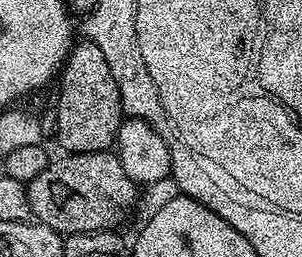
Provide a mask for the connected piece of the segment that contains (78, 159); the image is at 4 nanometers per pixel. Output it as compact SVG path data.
M112 150L96 151L95 153L66 154L65 159L51 161L39 177L35 177L28 183L29 204L31 216L36 222L47 225L52 231L64 237L66 235L78 235L88 231L107 231L116 228L117 222L124 217L125 211L129 211L137 203L138 184L134 183L127 175L120 157Z

